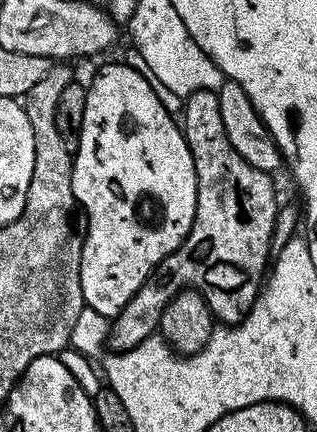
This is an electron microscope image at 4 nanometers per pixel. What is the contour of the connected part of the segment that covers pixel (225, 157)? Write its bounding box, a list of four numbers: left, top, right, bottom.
[106,92,278,353]

